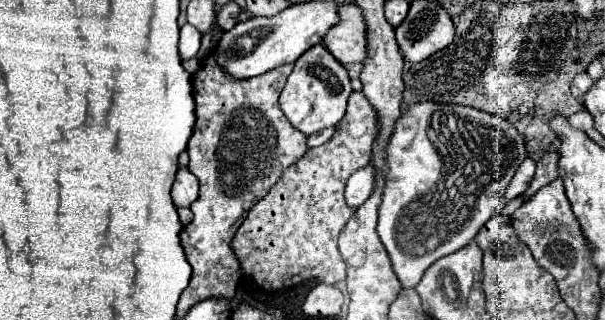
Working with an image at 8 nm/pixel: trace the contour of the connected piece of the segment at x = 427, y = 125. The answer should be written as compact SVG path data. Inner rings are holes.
M418 102L398 118L388 144L388 172L378 212L378 236L404 288L414 288L428 266L474 240L482 224L506 204L504 192L524 158L524 138L512 124L470 106Z

